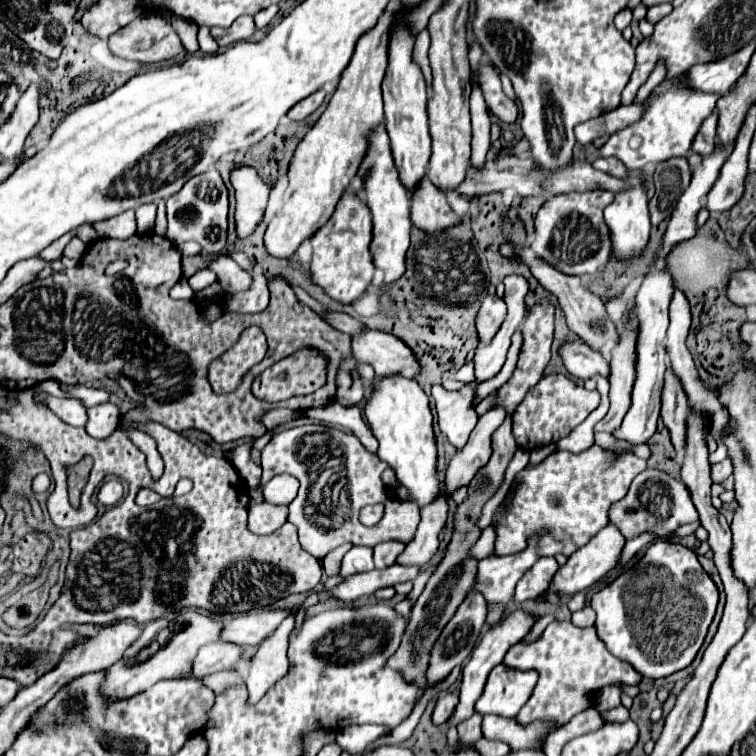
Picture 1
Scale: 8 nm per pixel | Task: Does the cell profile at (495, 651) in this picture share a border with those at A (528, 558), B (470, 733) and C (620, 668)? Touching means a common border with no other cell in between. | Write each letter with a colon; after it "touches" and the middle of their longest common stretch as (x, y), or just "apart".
A: touches (497, 623)
B: touches (465, 719)
C: touches (508, 650)

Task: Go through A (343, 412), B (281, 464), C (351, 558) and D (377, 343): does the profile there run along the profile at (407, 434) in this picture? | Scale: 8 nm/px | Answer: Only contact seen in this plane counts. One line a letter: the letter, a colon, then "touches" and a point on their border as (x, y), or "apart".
A: touches (370, 429)
B: touches (382, 459)
C: apart
D: touches (387, 377)

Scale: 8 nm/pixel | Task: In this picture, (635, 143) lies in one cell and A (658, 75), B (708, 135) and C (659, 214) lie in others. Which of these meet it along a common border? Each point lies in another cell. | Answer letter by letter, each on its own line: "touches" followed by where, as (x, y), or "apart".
A: touches (654, 88)
B: touches (698, 130)
C: touches (669, 159)

